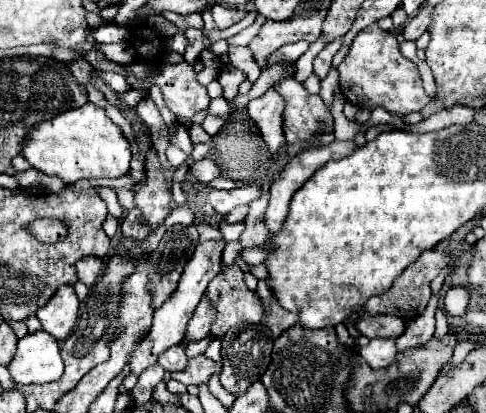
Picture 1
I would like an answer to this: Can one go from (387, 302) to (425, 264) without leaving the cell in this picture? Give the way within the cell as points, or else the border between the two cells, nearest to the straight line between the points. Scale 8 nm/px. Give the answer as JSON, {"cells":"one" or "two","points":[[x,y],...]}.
{"cells":"one","points":[[402,283]]}

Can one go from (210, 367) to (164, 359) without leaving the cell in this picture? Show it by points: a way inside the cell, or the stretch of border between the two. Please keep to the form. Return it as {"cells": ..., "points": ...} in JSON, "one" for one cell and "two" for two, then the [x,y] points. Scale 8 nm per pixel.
{"cells":"two","points":[[171,373],[185,371],[185,368],[187,368],[188,366],[190,357]]}

